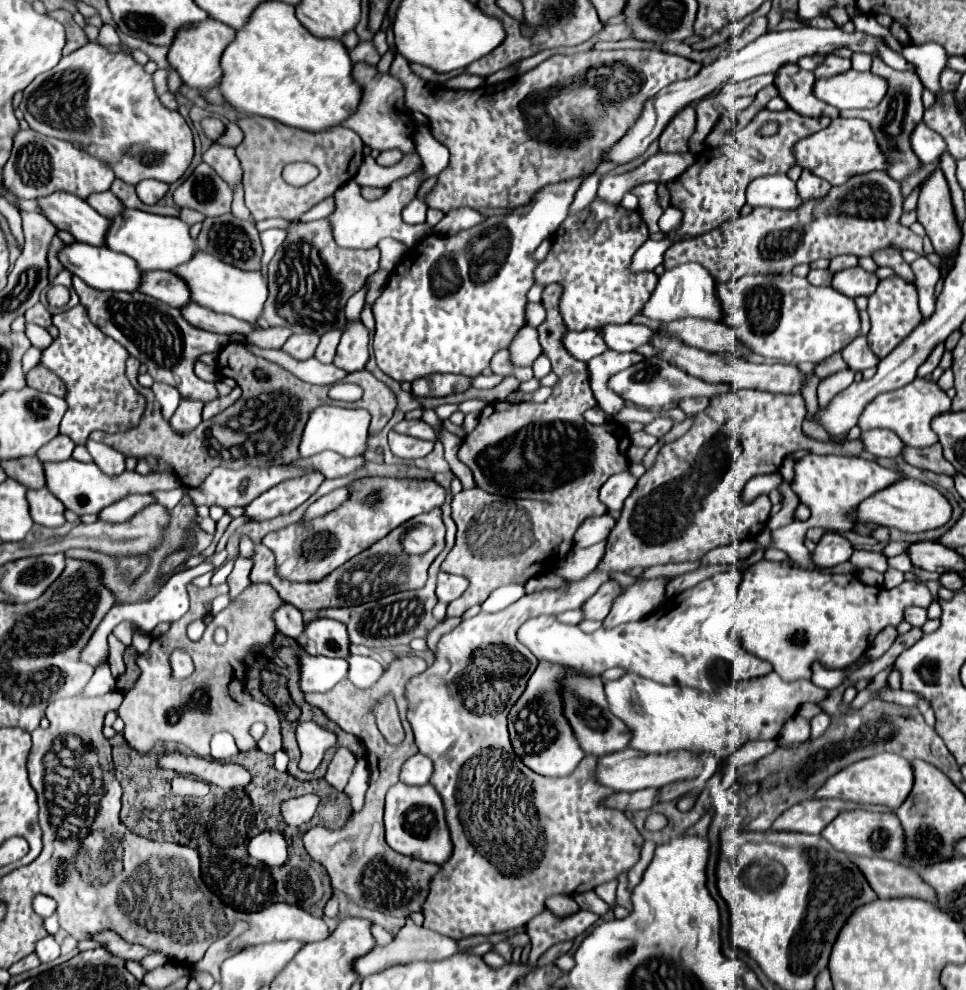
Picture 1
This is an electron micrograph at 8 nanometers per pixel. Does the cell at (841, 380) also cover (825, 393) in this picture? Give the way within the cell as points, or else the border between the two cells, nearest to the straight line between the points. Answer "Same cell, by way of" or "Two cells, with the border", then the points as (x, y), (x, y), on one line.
Same cell, by way of (824, 392)

